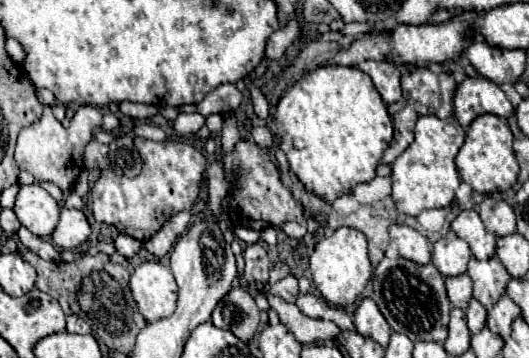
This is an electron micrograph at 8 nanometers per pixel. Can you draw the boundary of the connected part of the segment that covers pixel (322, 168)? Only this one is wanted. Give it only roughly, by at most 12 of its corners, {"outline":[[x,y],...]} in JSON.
{"outline":[[320,66],[276,106],[298,180],[332,202],[376,176],[393,123],[360,68]]}

